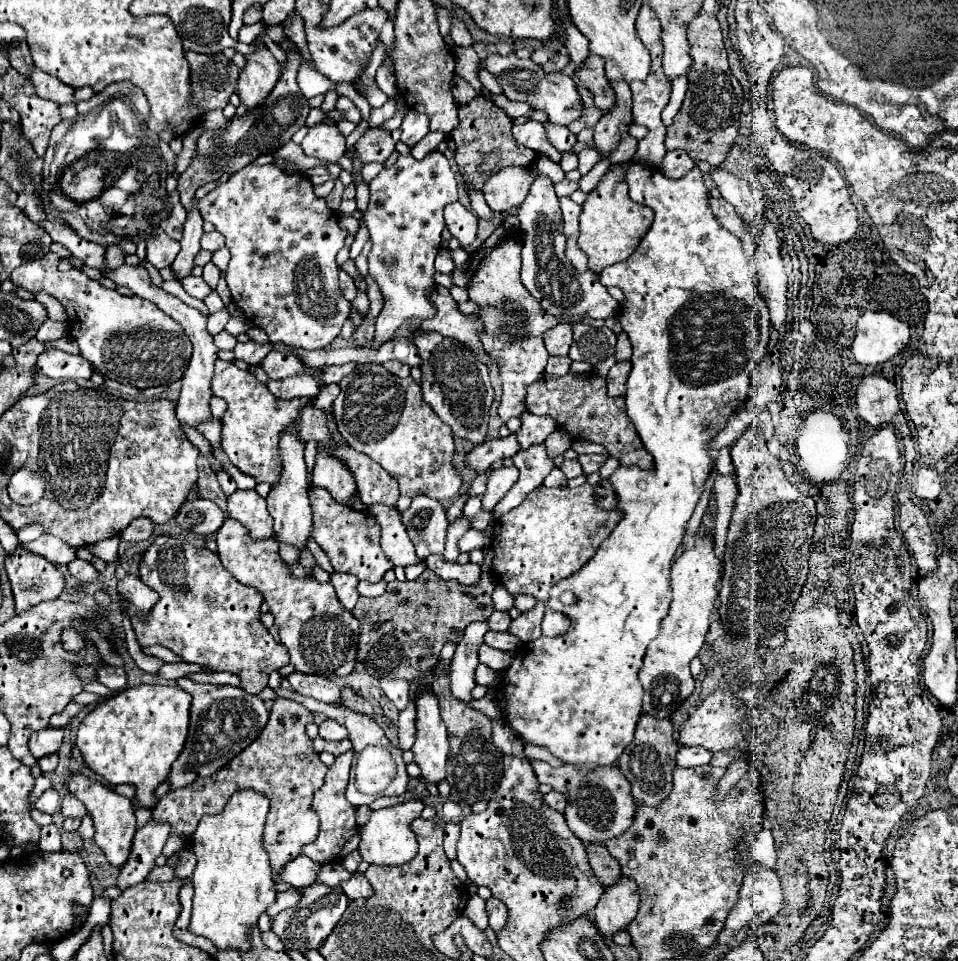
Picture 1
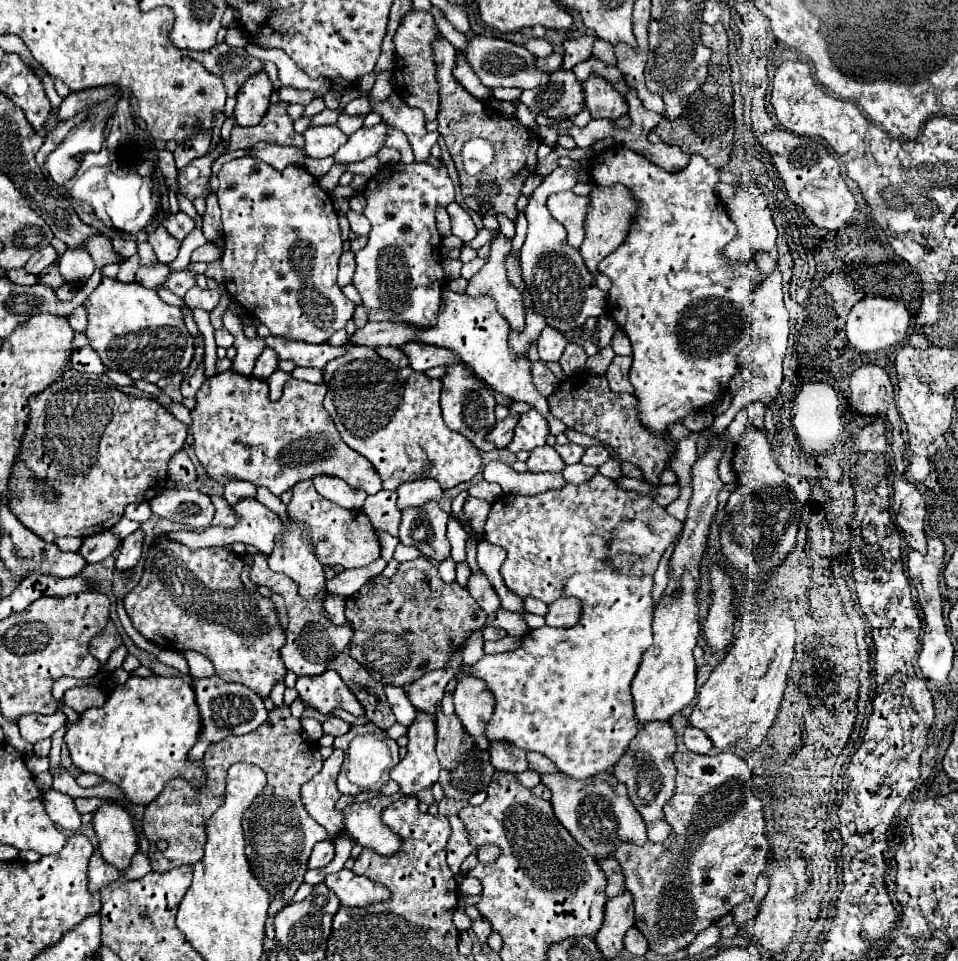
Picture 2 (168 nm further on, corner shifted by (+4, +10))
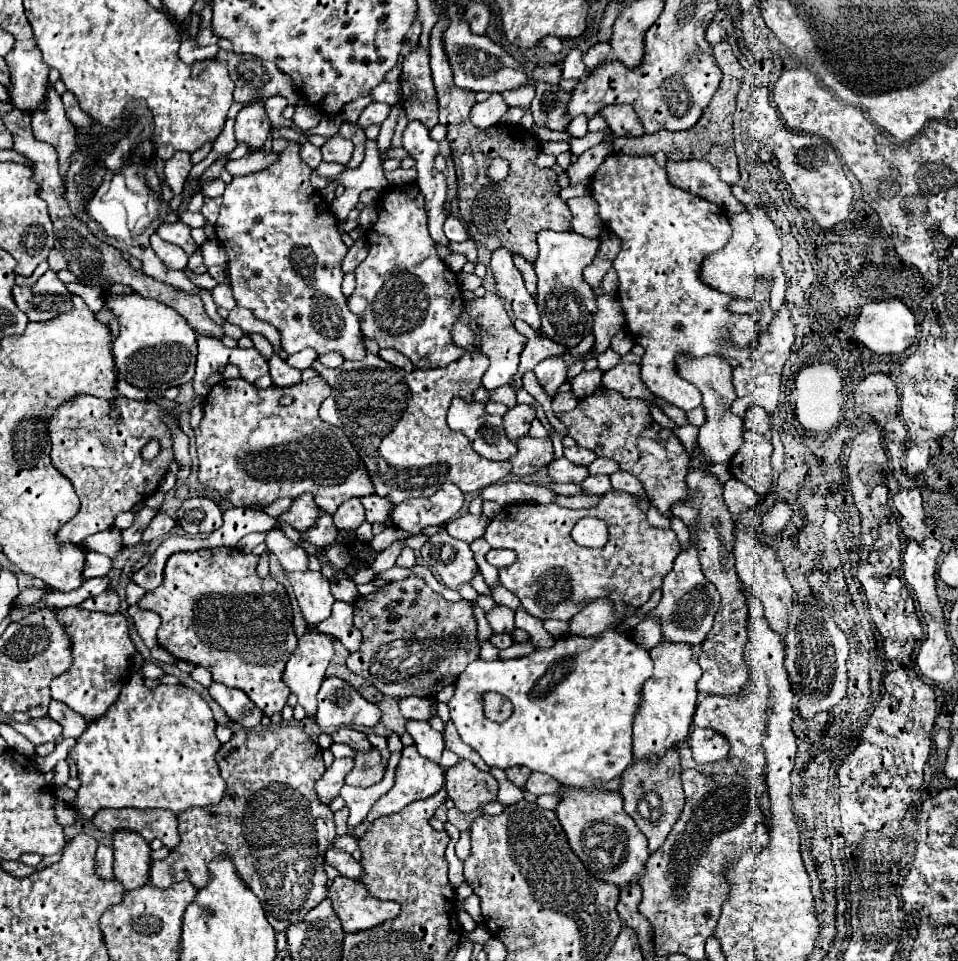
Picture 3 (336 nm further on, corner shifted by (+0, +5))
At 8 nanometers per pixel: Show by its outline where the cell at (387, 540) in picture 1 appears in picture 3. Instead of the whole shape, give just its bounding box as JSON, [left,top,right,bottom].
[362,494,394,524]

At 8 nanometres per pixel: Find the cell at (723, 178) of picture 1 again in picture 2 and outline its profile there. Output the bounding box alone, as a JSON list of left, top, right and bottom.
[722,187,776,265]

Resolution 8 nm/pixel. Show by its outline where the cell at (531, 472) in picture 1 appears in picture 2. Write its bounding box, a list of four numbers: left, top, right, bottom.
[526,445,566,473]

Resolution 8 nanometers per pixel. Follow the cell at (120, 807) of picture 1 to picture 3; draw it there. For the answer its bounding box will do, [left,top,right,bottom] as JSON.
[114,832,150,890]

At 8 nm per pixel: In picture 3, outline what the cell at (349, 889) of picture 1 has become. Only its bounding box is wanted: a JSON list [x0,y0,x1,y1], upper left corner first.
[328,876,400,932]

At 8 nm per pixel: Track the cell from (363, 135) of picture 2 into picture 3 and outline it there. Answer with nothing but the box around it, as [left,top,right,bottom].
[316,162,346,176]

